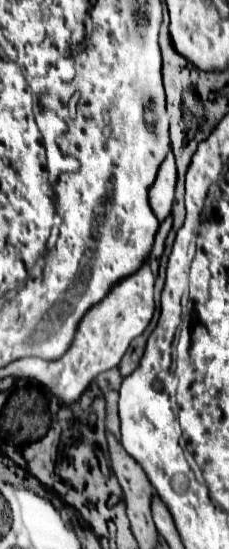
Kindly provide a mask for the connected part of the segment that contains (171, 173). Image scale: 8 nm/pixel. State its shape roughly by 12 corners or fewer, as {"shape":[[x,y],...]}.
{"shape":[[169,149],[149,187],[149,205],[159,223],[171,215],[177,183]]}

